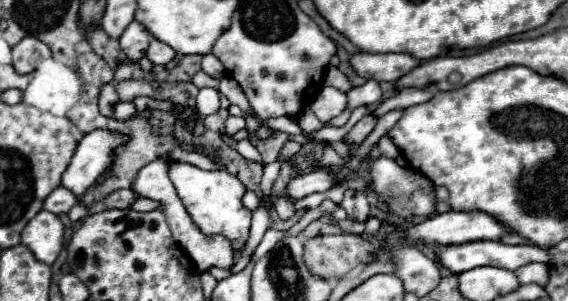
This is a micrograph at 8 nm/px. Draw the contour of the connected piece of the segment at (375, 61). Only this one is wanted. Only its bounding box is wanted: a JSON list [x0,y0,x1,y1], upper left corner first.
[350,52,420,82]

